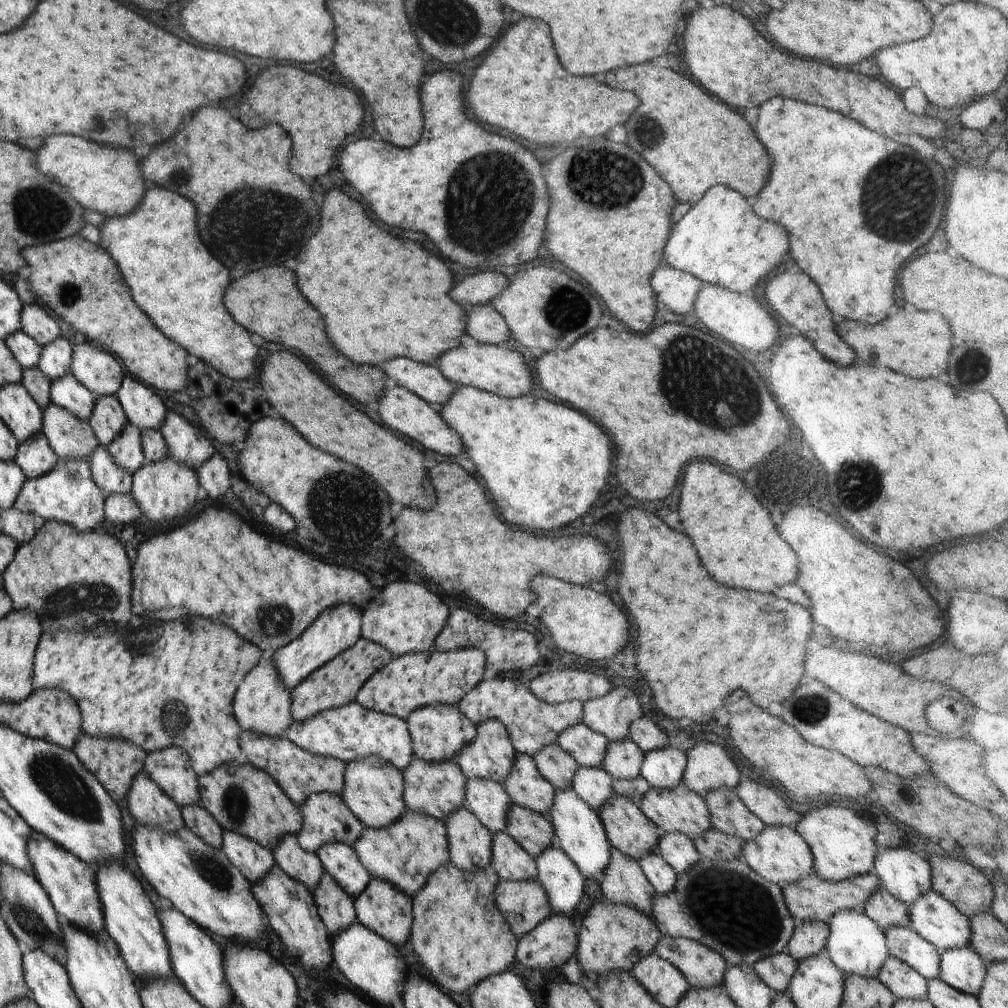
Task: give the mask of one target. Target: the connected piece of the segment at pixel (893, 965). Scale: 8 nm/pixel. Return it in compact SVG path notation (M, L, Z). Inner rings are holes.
M888 956L876 978L896 997L896 1000L926 1000L927 980L908 964Z

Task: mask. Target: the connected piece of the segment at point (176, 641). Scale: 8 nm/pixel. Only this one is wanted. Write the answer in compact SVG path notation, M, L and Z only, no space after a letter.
M136 616L128 628L132 630L100 636L86 632L43 632L35 652L34 690L60 688L62 692L76 696L76 700L80 700L80 709L84 708L83 732L90 736L130 740L144 748L147 754L170 746L182 748L190 756L197 776L208 774L228 762L232 767L247 762L238 746L240 726L232 714L232 698L246 672L260 662L260 648L242 640L234 630L230 632L228 626L206 618L184 624Z

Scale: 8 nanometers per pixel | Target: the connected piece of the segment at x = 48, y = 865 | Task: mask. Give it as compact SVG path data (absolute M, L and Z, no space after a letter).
M34 832L31 836L30 847L27 851L32 861L32 873L48 892L60 919L70 925L78 925L87 932L104 931L106 913L99 893L98 869L91 864L86 864L62 845L48 840L48 837L40 832Z

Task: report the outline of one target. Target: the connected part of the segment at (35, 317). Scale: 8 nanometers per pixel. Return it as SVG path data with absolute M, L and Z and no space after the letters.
M38 302L24 307L22 321L23 327L21 329L27 332L28 336L32 336L42 348L52 344L58 336L61 336L58 322L52 316L48 316Z

